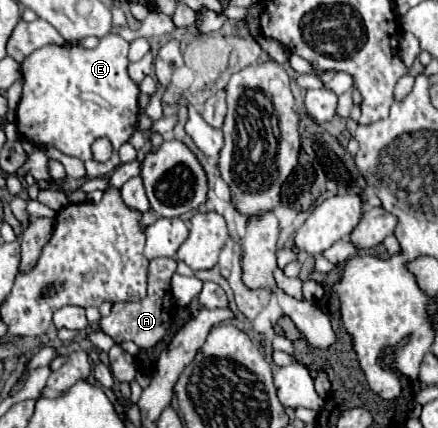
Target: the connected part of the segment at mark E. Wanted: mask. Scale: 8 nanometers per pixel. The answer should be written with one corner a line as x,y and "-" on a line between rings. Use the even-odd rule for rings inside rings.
107,33
95,49
83,49
83,47
59,47
59,45
45,45
37,51
33,51
23,63
21,73
25,77
23,85
23,97
17,107
17,131
21,139
33,141
39,147
53,145
61,153
77,157
83,161
87,177
103,177
113,173
113,169
119,165
119,147
129,141
133,131
137,129
137,115
139,115
139,87
131,81
127,75
127,51
129,43
119,37
117,33
-
107,137
113,145
113,155
109,161
99,163
91,155
93,141

